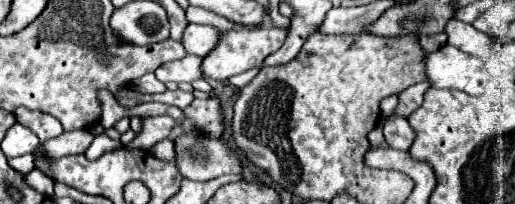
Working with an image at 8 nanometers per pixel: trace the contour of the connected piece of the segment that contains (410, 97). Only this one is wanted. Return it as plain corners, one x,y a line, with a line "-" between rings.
423,81
423,83
417,83
417,85
411,85
409,89
405,89
401,95
399,95
399,105
395,109
397,115
403,115
403,117
409,117
421,103
423,103
423,93
431,87
429,81

